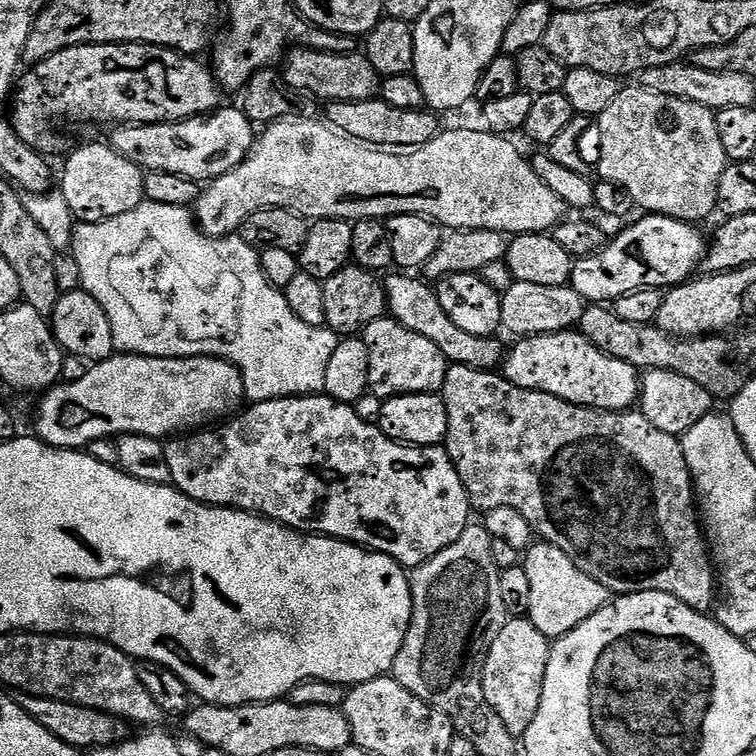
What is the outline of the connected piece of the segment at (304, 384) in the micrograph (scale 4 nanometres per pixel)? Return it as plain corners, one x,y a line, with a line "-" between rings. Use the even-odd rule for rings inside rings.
145,202
126,214
118,214
118,218
110,218
93,224
77,223
72,230
70,254
78,262
80,288
94,298
98,298
102,310
106,310
106,318
110,318
110,330
114,334
114,346
117,353
134,356
165,356
166,358
213,356
219,360
225,360
239,370
244,383
244,395
252,402
280,400
284,396
323,393
326,382
326,362
330,362
330,354
334,354
338,343
336,333
331,332
327,326
322,328
306,326
306,322
302,322
302,318
298,318
298,314
294,314
294,310
290,310
283,291
273,288
272,283
266,278
260,265
260,252
251,248
240,235
207,236
200,231
193,213
189,209
178,206
162,206
158,202

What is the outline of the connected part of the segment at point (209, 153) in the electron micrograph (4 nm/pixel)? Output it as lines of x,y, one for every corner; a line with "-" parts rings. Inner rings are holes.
221,106
188,120
130,124
113,127
111,131
110,146
113,150
145,172
165,172
197,182
211,182
234,170
251,154
257,138
252,121
236,106

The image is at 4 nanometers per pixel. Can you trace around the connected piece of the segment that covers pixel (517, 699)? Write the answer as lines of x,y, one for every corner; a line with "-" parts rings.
512,618
502,626
484,656
484,667
480,669
484,697
494,714
502,718
502,726
514,737
523,738
526,730
530,730
530,722
534,722
534,714
538,714
549,647
549,637
544,636
532,620

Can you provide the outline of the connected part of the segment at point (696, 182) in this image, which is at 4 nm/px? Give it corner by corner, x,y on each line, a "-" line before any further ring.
633,86
633,88
625,87
618,94
618,98
614,98
614,102
610,102
610,106
606,106
606,110
598,118
598,124
600,124
599,179
609,184
616,184
622,190
626,190
626,194
631,198
633,205
637,209
644,208
640,210
648,214
669,216
675,220
686,220
689,222
701,222
700,220
706,219
711,212
715,213
717,211
716,194
718,182
730,161
726,150
722,150
722,142
718,142
716,112
713,109
706,106
698,106
698,102
686,102
682,98
670,98
666,94
654,94
650,90
639,86

